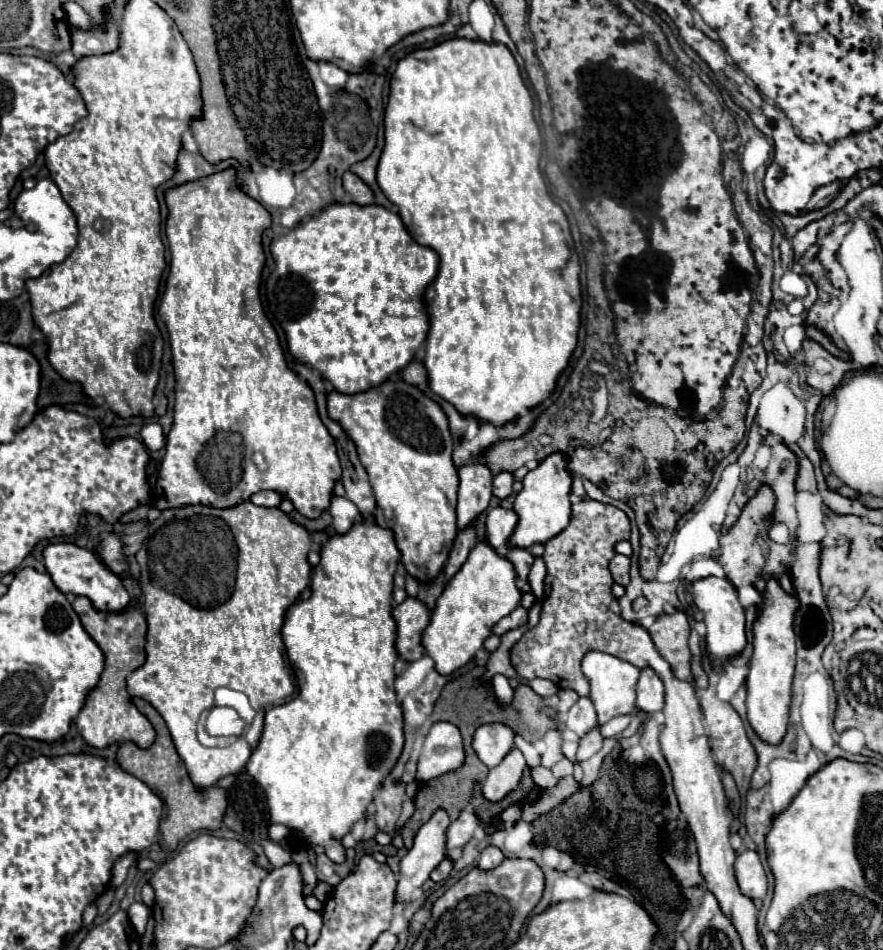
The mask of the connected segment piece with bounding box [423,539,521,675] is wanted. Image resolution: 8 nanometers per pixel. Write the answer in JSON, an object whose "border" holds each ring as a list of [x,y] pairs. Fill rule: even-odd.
{"border":[[[487,539],[471,549],[463,567],[445,585],[435,603],[431,623],[423,631],[425,653],[435,661],[435,669],[441,671],[441,675],[449,675],[473,659],[483,647],[483,641],[491,635],[493,625],[519,607],[521,589],[515,581],[517,573],[513,563],[499,557]]]}

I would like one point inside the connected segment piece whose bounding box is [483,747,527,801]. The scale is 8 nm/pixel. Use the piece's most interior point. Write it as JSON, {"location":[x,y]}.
{"location":[506,776]}

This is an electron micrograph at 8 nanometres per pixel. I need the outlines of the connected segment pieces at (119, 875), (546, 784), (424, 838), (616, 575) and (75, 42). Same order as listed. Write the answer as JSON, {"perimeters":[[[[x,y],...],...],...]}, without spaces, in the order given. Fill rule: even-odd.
{"perimeters":[[[[133,851],[121,855],[121,857],[115,861],[115,865],[113,865],[113,877],[111,877],[111,885],[113,885],[113,887],[119,887],[119,885],[125,881],[127,871],[129,871],[129,867],[131,867],[133,863],[135,863],[135,853],[133,853]]],[[[531,767],[531,777],[533,777],[535,785],[541,787],[541,789],[549,789],[549,787],[555,785],[553,773],[549,769],[545,769],[545,767]]],[[[437,809],[427,823],[421,825],[413,839],[413,847],[401,859],[399,881],[397,881],[397,901],[409,901],[411,893],[421,887],[431,871],[445,859],[447,839],[445,831],[449,827],[449,815],[445,809]]],[[[615,555],[609,561],[609,571],[613,575],[613,581],[619,585],[627,585],[629,583],[629,557],[625,555]]],[[[105,7],[103,11],[103,27],[93,25],[91,29],[83,31],[75,25],[69,25],[71,33],[71,51],[73,55],[85,57],[85,55],[101,55],[117,49],[117,35],[119,35],[119,19],[121,9],[119,7]]]]}

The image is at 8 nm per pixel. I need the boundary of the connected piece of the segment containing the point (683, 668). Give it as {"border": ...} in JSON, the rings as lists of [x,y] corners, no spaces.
{"border":[[[683,611],[673,615],[661,615],[649,627],[649,635],[659,651],[659,655],[671,665],[673,675],[681,681],[693,681],[689,663],[691,651],[687,647],[689,639],[689,621]]]}

